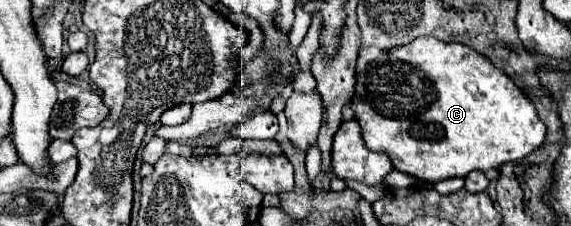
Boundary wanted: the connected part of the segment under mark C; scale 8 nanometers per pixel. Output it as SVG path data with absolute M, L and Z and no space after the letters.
M416 37L414 41L402 45L402 47L396 47L396 49L390 49L386 53L386 61L380 61L380 63L374 63L374 65L368 65L366 71L362 71L358 77L356 77L356 93L354 93L354 99L352 99L352 111L354 111L354 117L356 121L360 123L362 127L362 139L364 139L364 145L370 149L370 151L376 151L376 153L384 153L390 157L394 169L398 171L404 171L420 181L428 181L428 183L438 183L438 181L444 181L444 179L452 179L452 177L466 177L470 171L474 169L480 169L480 171L486 171L486 169L498 169L502 163L508 163L508 161L518 161L522 157L526 157L532 149L536 149L538 145L542 145L544 141L544 135L546 135L546 127L544 123L540 121L532 101L524 95L524 91L520 91L514 81L510 77L506 77L500 69L496 69L484 55L476 53L474 49L470 47L464 47L460 43L444 43L444 41L438 41L434 37Z

